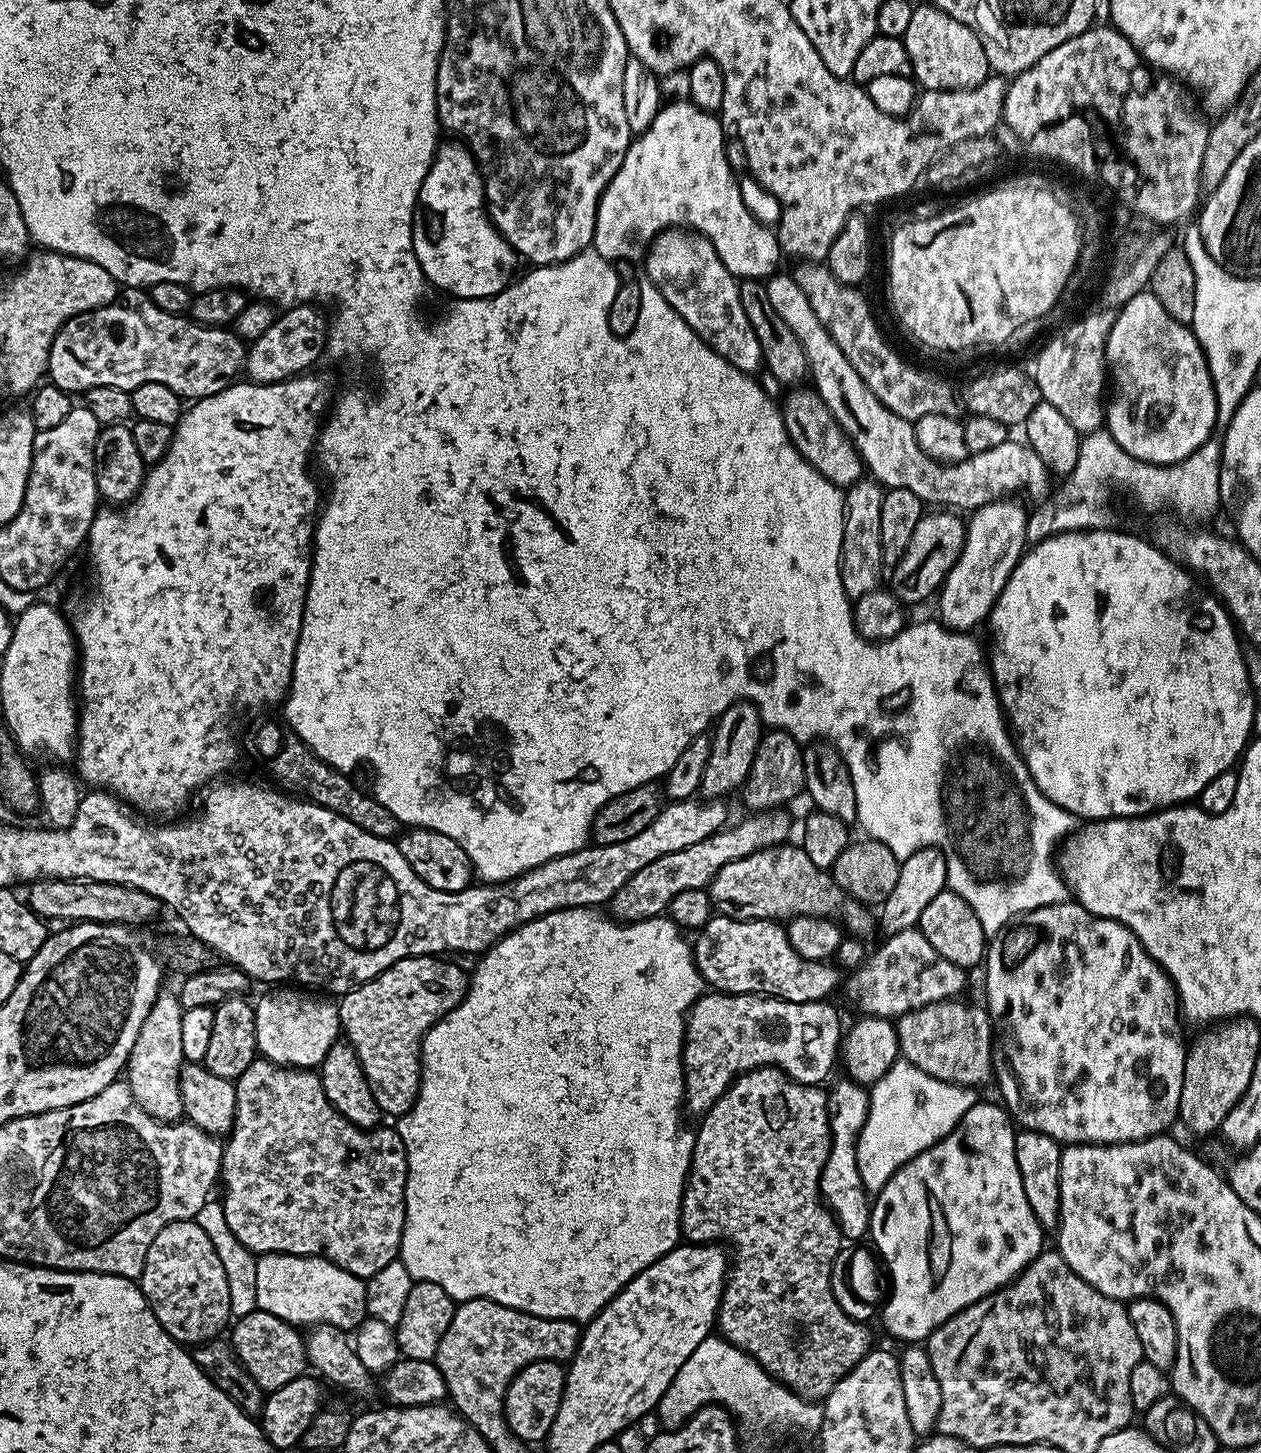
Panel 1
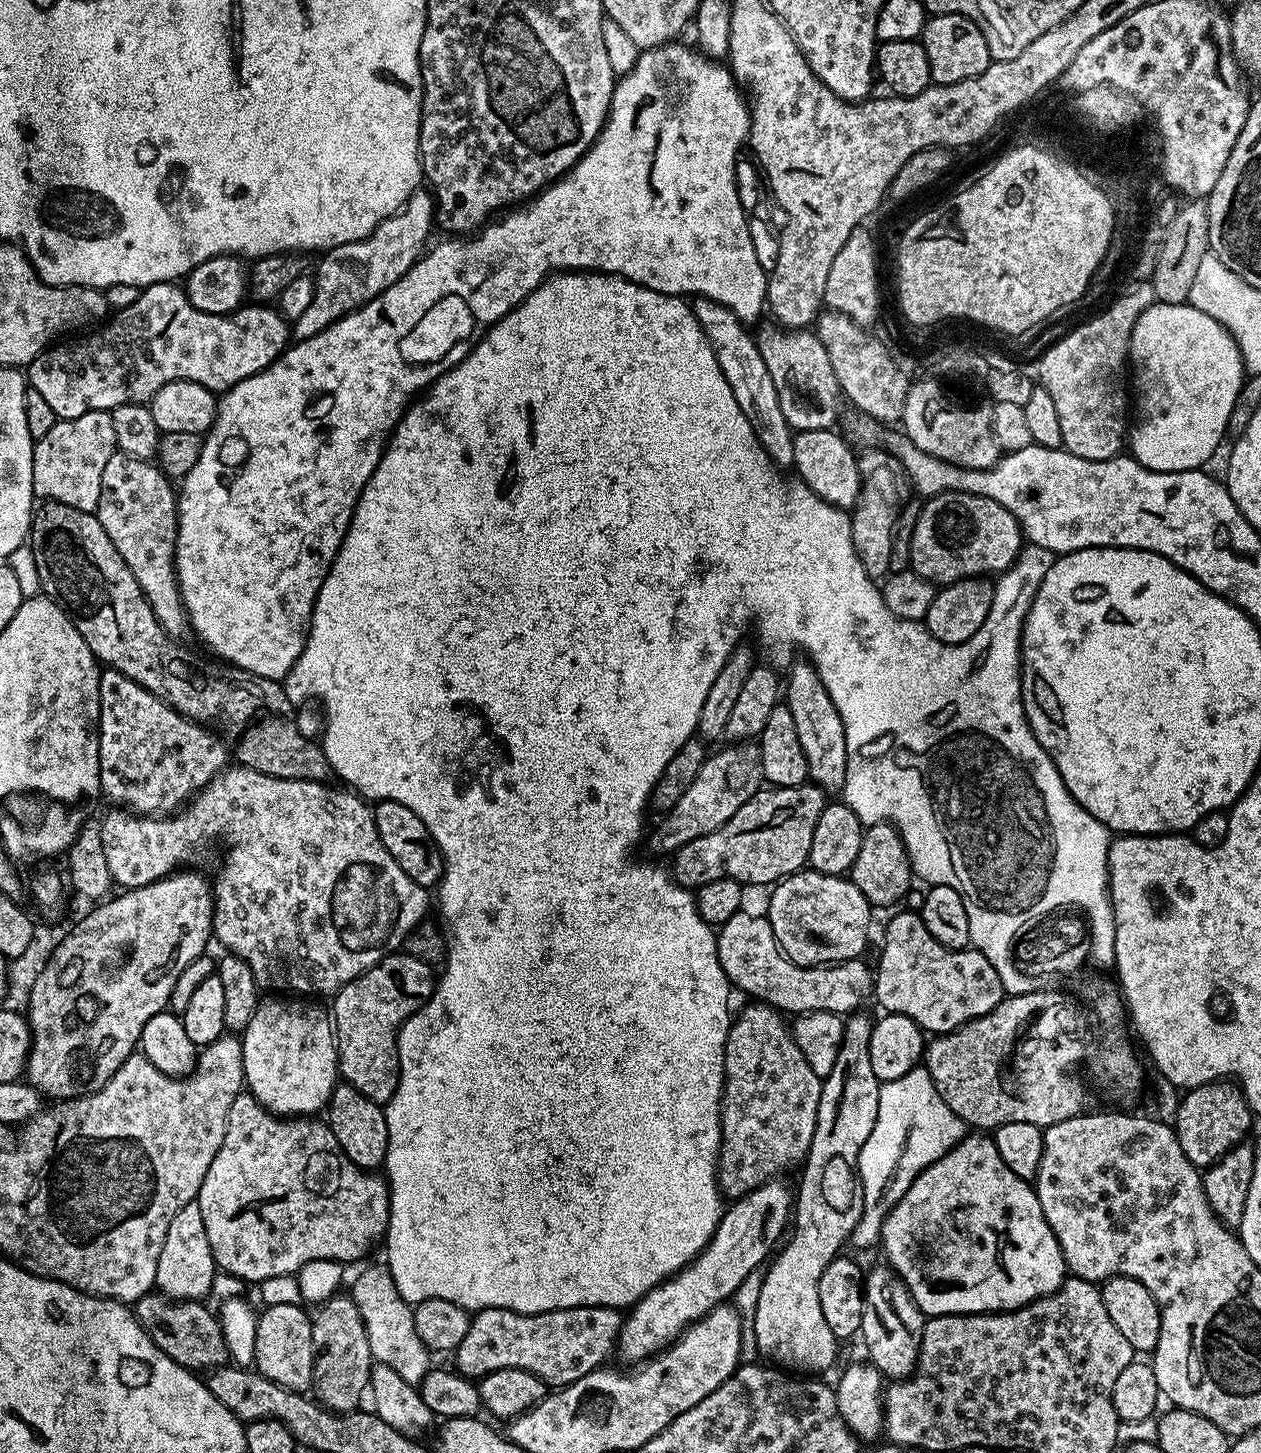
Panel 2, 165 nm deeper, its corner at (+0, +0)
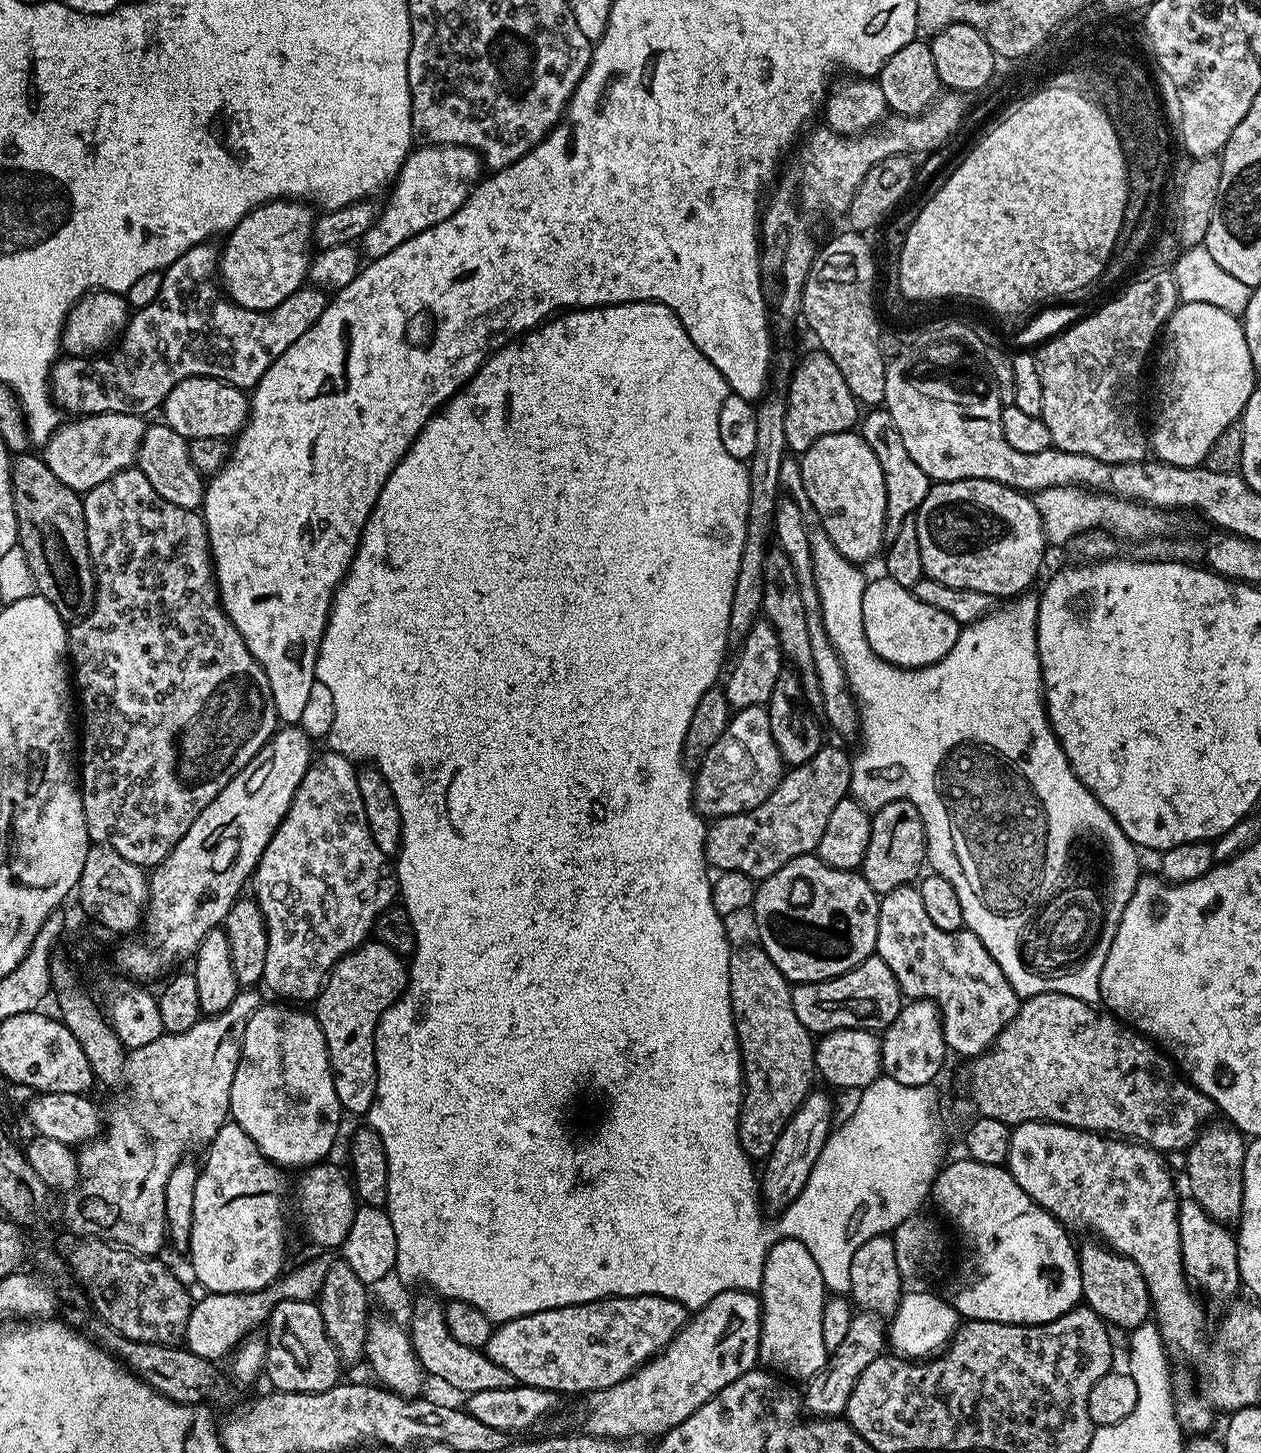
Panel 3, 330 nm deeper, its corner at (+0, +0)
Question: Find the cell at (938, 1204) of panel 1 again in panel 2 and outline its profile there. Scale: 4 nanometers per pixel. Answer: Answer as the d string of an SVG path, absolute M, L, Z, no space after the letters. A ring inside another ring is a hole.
M988 1134L965 1135L964 1139L958 1141L945 1156L938 1158L930 1166L926 1166L926 1170L922 1170L918 1174L918 1178L914 1178L910 1190L906 1190L906 1194L902 1194L902 1198L896 1203L894 1210L890 1210L890 1214L884 1219L884 1225L880 1231L880 1244L882 1249L884 1248L885 1254L888 1255L887 1263L902 1278L902 1282L910 1290L914 1302L928 1318L986 1312L1011 1312L1013 1308L1020 1308L1024 1304L1029 1304L1031 1300L1037 1300L1058 1291L1066 1279L1064 1255L1042 1214L1042 1206L1036 1197L1035 1187L1029 1181L1018 1178L1018 1174L1014 1174L1014 1170L1010 1170L1010 1166L1006 1166L1006 1162L1002 1162L1002 1154L998 1154L998 1146L994 1146L991 1135Z

